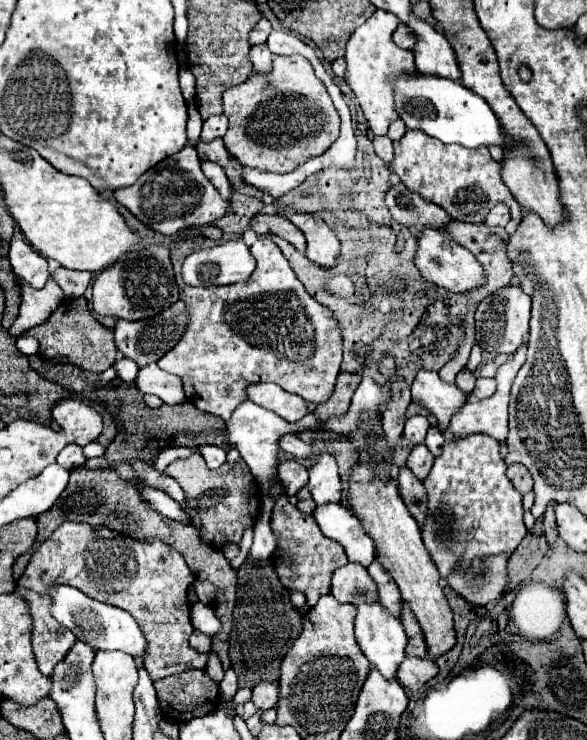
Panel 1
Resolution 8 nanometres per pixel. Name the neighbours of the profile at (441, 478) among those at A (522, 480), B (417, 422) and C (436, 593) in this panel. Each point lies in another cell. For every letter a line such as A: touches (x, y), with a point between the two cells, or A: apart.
A: touches (511, 482)
B: apart
C: touches (430, 556)

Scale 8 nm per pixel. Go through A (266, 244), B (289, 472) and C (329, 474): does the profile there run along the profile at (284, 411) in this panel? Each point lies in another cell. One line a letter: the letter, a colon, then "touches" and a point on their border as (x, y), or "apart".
A: touches (276, 384)
B: apart
C: apart

